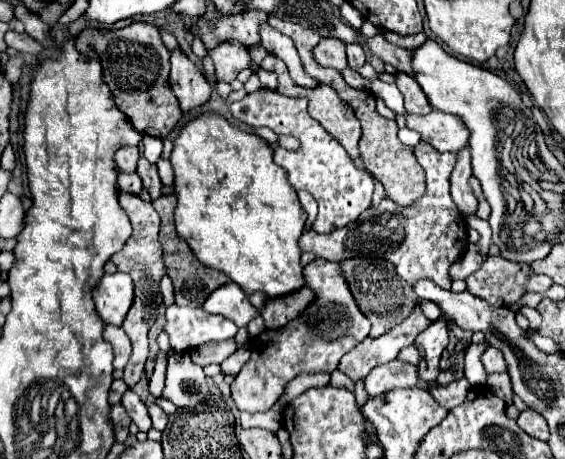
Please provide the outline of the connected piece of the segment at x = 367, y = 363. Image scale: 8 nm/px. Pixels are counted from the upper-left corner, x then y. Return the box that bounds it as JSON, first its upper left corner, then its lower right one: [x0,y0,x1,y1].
[339,308,431,380]

